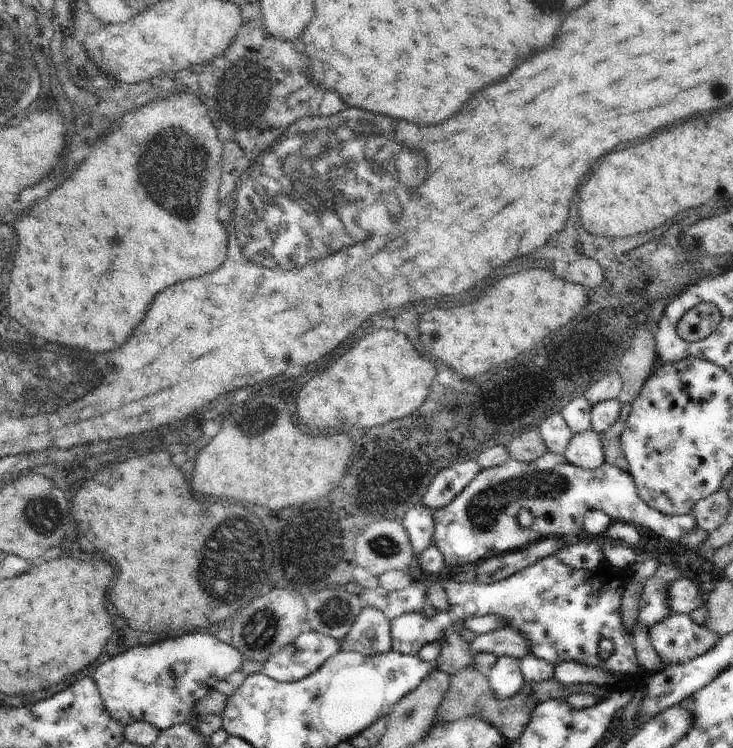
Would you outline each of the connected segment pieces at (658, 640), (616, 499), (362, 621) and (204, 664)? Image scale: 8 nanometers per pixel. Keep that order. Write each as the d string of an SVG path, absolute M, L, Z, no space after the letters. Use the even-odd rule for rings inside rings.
M673 614L649 630L649 640L665 664L687 664L717 644L717 634L697 626L687 614Z
M545 452L531 464L519 460L505 460L495 468L481 470L447 506L433 512L435 532L431 544L443 554L445 566L471 566L475 568L493 554L515 552L531 540L545 540L547 536L569 534L575 536L583 530L583 516L587 510L603 510L613 522L645 526L657 536L679 542L689 532L697 530L693 516L667 516L649 508L639 496L629 472L603 462L595 470L573 466L563 454ZM527 508L533 522L527 528L519 526L519 510Z
M363 608L345 638L343 652L357 652L363 656L385 654L391 650L391 622L377 608Z
M193 632L193 634L185 634L181 638L175 638L175 640L163 640L163 642L149 644L149 646L135 646L119 656L107 660L105 664L101 664L91 674L91 678L97 684L97 690L99 690L105 710L123 728L127 728L129 724L135 724L135 722L147 722L147 724L153 724L155 728L159 728L159 732L165 732L179 724L187 724L187 722L195 724L197 722L195 704L201 698L205 698L219 680L227 678L231 672L237 672L241 668L241 662L243 662L243 656L233 646L215 640L215 636L211 636L211 634Z

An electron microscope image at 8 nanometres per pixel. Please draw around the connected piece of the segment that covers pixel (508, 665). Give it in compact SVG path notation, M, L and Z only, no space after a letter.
M503 656L485 674L487 676L487 682L489 682L489 688L493 690L493 696L497 700L509 700L523 686L523 674L521 674L517 662L519 662L517 658Z

